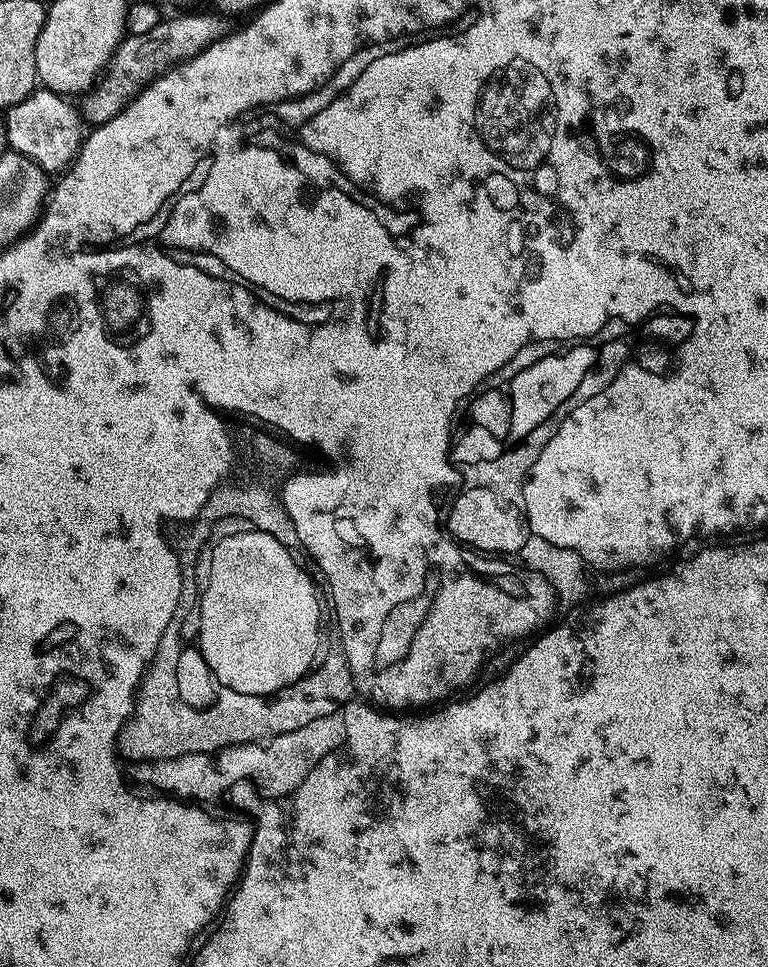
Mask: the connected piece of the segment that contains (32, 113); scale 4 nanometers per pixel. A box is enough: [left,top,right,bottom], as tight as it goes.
[3,86,86,174]

